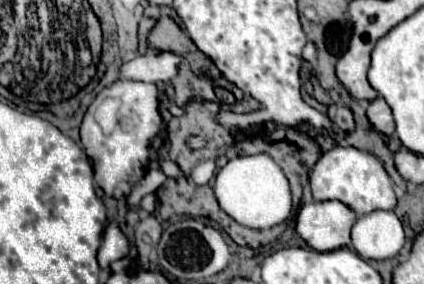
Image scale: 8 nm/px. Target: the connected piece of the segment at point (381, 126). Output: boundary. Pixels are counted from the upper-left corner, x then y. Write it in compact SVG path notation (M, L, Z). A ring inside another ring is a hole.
M378 96L372 102L368 102L366 116L368 116L372 128L378 134L382 134L382 136L392 136L394 134L394 118L392 118L392 112L390 112L390 108L384 102L382 96Z

